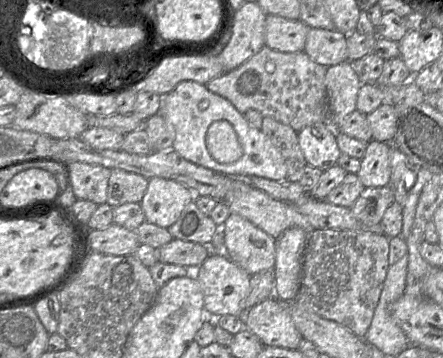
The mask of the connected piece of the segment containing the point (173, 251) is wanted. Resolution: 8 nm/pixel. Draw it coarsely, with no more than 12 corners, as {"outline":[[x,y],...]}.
{"outline":[[172,239],[158,248],[158,262],[196,269],[208,245]]}

